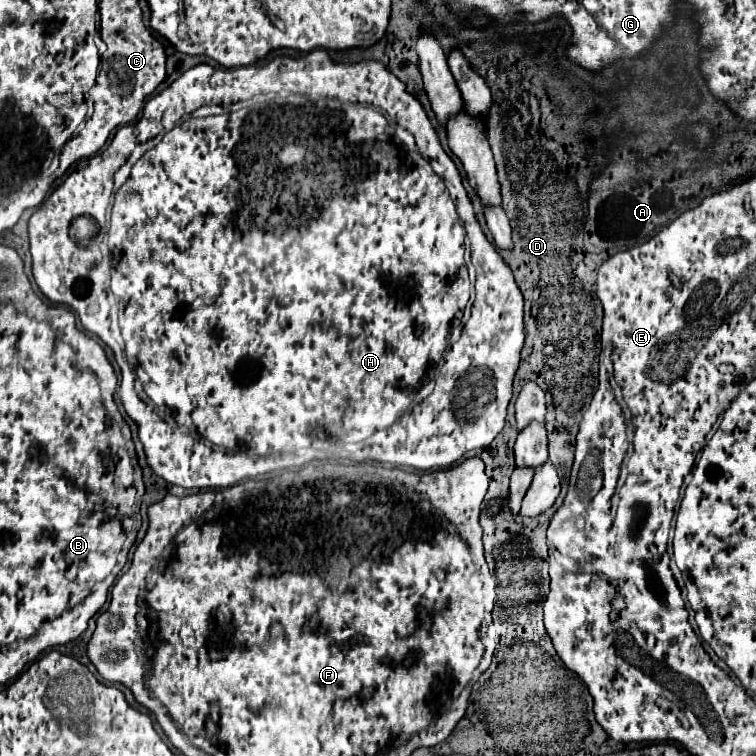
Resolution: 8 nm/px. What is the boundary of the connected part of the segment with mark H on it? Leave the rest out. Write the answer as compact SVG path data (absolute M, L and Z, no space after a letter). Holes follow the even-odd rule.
M313 50L311 54L303 54L299 58L289 58L289 56L275 58L263 66L211 68L209 64L199 64L199 66L183 72L169 88L165 88L160 94L148 100L143 108L143 115L138 121L119 128L107 150L101 150L99 154L81 160L81 164L75 166L75 170L69 174L69 178L59 188L55 188L51 192L51 196L47 196L43 200L43 204L35 210L35 214L29 220L33 278L39 286L39 290L49 300L69 306L77 314L83 328L91 334L97 334L117 357L117 364L121 366L119 396L121 396L121 402L123 402L129 418L135 420L139 426L139 438L145 446L147 462L153 468L153 472L159 474L161 478L165 478L169 484L183 486L183 488L207 488L207 486L209 488L229 488L229 486L241 482L243 478L253 478L257 474L299 466L299 460L285 458L285 462L283 462L283 456L297 454L297 450L301 446L311 448L313 440L315 438L319 440L321 432L337 438L341 444L365 442L365 446L361 446L357 450L357 454L331 452L331 450L317 452L315 450L317 458L325 458L325 456L351 458L357 462L377 460L381 464L415 468L415 470L445 468L445 466L455 464L465 452L487 448L493 442L493 438L503 430L507 406L513 396L513 378L515 378L515 372L519 366L519 354L521 354L523 340L525 340L523 296L515 284L511 270L507 268L507 264L503 262L503 258L499 256L495 246L485 238L485 234L475 218L473 204L461 184L461 176L459 176L453 160L441 148L439 138L437 138L423 106L419 104L419 100L415 96L411 96L405 90L405 84L399 78L395 78L377 60L343 64L343 62L329 60L325 50ZM369 104L391 114L393 120L401 128L409 130L415 136L419 154L425 160L417 158L417 156L415 158L405 156L405 154L399 156L393 146L395 130L385 120L385 116L381 112L377 112L375 108L369 108ZM220 107L228 108L229 112L214 114L218 113ZM163 131L165 134L163 134L161 142L153 150L145 152L145 156L133 166L129 180L115 194L115 206L111 212L111 228L109 228L109 246L113 248L113 258L111 258L112 294L109 292L109 276L107 276L107 272L103 272L103 266L101 266L101 250L99 250L97 238L93 238L93 236L89 236L85 240L73 238L71 226L77 218L89 216L95 220L97 228L103 230L101 227L105 226L109 208L112 206L113 177L130 156L131 136L136 136L140 142L146 142ZM459 218L465 224L465 228L461 226ZM465 232L471 240L471 264L477 270L475 302L471 308L471 318L463 326L459 340L451 346L443 366L439 368L439 364L443 360L443 350L447 350L447 346L449 346L449 336L459 326L461 316L463 316L463 308L465 308L469 294L471 294L467 266L463 260ZM155 264L161 264L161 292L155 292ZM173 350L185 350L185 356L177 356L177 352L173 356ZM131 371L141 378L144 386L143 391L135 390ZM433 378L435 378L433 392L421 404L415 404L413 408L409 408L409 404L413 404L413 400L415 400L415 394L421 388L425 388ZM457 398L471 400L469 406L473 406L473 398L475 398L475 412L471 412L471 408L467 412L467 406L463 402L457 402Z

